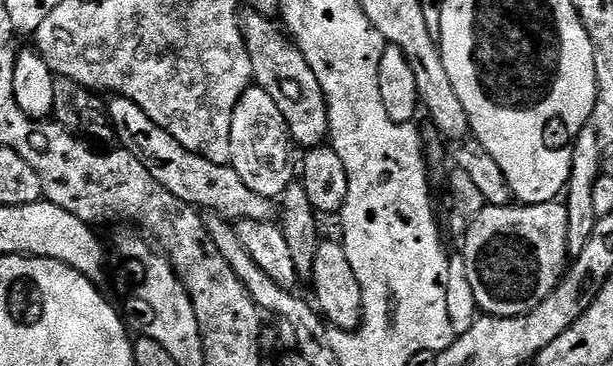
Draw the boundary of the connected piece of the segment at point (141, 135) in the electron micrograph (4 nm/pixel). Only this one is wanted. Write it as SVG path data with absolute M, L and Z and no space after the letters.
M113 97L108 100L107 114L110 123L113 124L113 134L116 142L124 150L129 151L139 161L163 189L175 193L179 201L190 203L191 206L200 209L202 212L214 211L217 215L230 221L238 219L251 219L253 221L270 221L275 215L274 200L255 193L255 189L247 189L243 185L243 177L235 173L232 165L215 165L215 161L207 161L191 149L183 149L167 129L159 129L135 101Z

